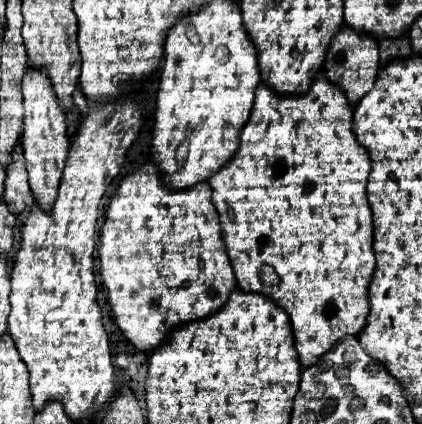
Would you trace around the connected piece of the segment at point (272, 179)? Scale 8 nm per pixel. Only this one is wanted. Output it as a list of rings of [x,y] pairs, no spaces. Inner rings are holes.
[[[324,72],[316,74],[312,86],[308,92],[304,94],[276,94],[270,86],[260,84],[256,88],[256,100],[254,100],[254,108],[250,112],[250,120],[246,122],[246,126],[240,130],[240,144],[236,154],[232,156],[232,160],[220,168],[220,172],[216,172],[208,184],[214,190],[212,194],[212,202],[220,214],[220,224],[222,224],[222,232],[224,232],[224,242],[228,248],[228,256],[238,280],[240,290],[244,292],[258,292],[258,294],[266,294],[270,296],[274,302],[278,302],[278,306],[282,306],[292,322],[292,330],[294,330],[294,340],[296,340],[296,348],[300,354],[300,362],[302,366],[312,366],[328,348],[330,344],[334,344],[336,340],[340,340],[344,334],[358,334],[364,328],[366,316],[368,316],[368,284],[372,280],[372,272],[374,272],[374,250],[372,250],[372,210],[370,204],[366,200],[366,180],[370,174],[370,154],[368,150],[356,140],[356,134],[352,132],[352,104],[348,102],[344,90],[340,90],[340,86],[332,84]],[[262,264],[270,264],[280,282],[276,286],[272,286],[272,290],[266,290],[266,286],[260,282],[260,266]]]

